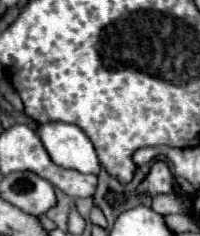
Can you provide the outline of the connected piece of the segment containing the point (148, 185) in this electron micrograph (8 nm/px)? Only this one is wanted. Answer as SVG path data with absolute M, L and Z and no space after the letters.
M155 162L149 176L139 186L139 190L149 192L151 196L157 196L161 192L173 192L175 190L175 180L173 180L167 164L165 162Z

